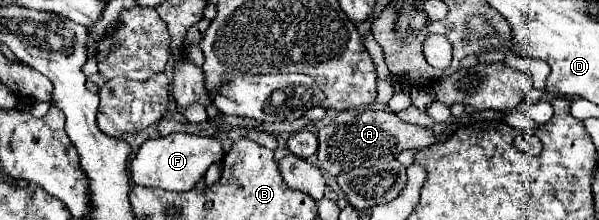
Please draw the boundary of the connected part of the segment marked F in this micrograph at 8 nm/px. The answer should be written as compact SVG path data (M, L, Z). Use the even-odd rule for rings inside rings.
M168 134L164 138L146 140L136 152L136 158L130 162L130 170L138 186L154 186L164 190L188 192L188 190L194 190L196 182L204 178L210 164L220 160L222 154L224 154L222 144L216 138L204 138L194 134Z

